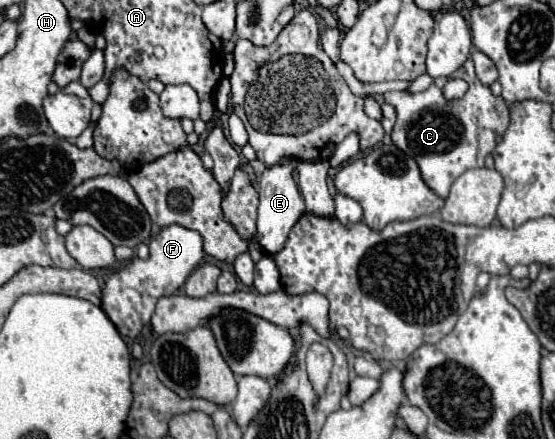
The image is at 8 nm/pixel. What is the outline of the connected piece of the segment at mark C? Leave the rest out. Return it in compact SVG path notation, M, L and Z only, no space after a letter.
M469 59L459 67L451 79L463 79L469 85L469 91L463 99L445 101L441 89L445 79L435 79L431 87L423 93L407 95L405 91L385 93L385 101L395 105L397 121L393 127L393 143L411 155L421 169L425 183L439 195L447 197L451 183L471 167L483 167L485 157L495 149L495 137L505 133L509 125L509 109L503 97L495 97L487 85L483 85L473 69Z

